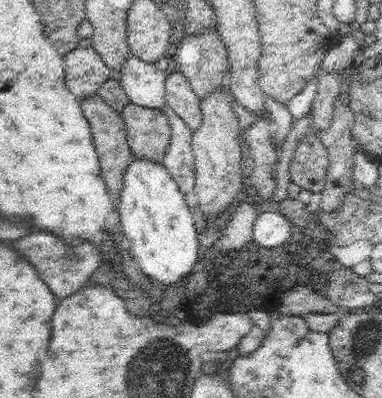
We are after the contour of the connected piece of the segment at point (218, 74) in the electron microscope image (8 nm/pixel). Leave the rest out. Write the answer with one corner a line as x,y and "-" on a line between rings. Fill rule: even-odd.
216,27
203,29
201,33
186,34
182,41
177,44
177,49
172,53
172,69
182,72
190,82
198,99
206,99
215,89
222,89
227,58
227,50
224,40

